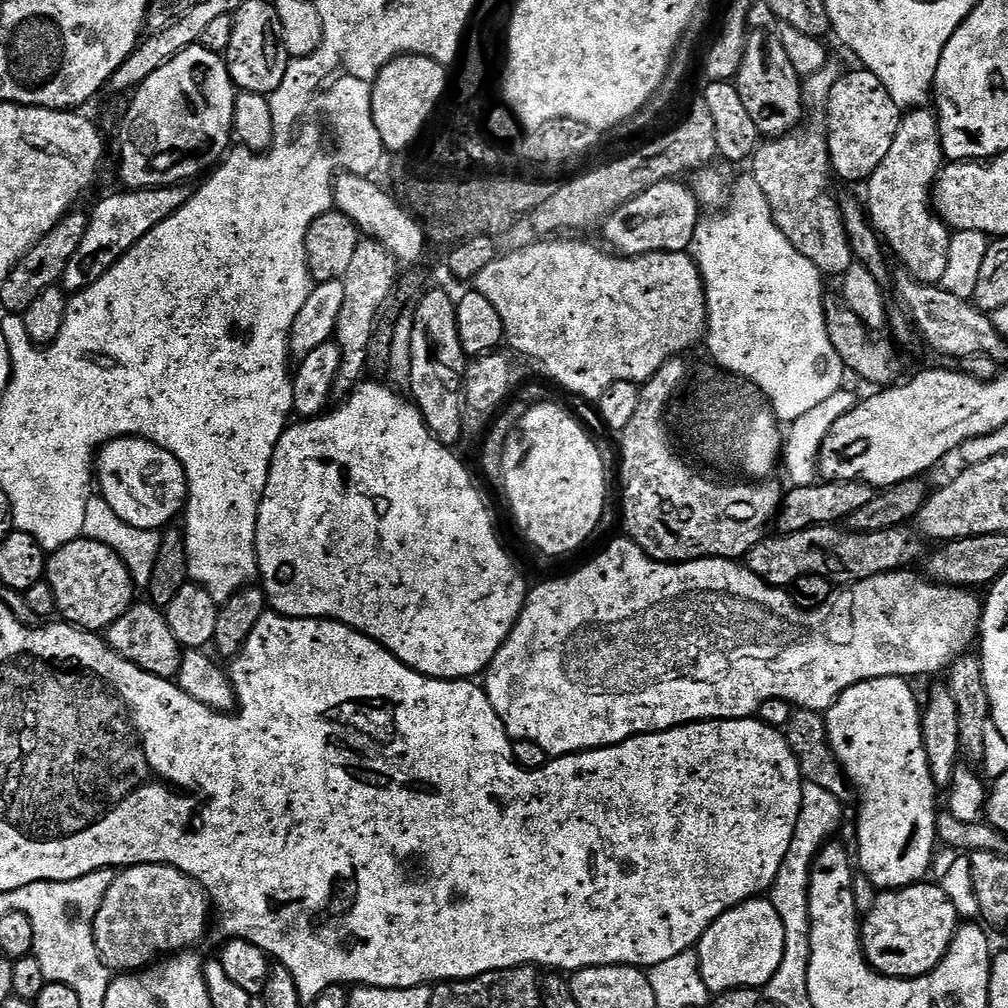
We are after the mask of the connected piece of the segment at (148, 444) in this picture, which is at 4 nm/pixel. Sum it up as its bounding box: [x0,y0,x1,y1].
[94,436,188,530]

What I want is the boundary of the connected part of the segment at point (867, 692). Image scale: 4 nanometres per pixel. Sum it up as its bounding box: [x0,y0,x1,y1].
[826,676,938,890]

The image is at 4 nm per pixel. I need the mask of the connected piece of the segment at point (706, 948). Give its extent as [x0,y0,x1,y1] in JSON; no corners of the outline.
[698,898,786,993]

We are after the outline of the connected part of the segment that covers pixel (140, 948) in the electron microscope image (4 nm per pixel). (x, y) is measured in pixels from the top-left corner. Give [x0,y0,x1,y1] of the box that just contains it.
[92,864,210,974]

